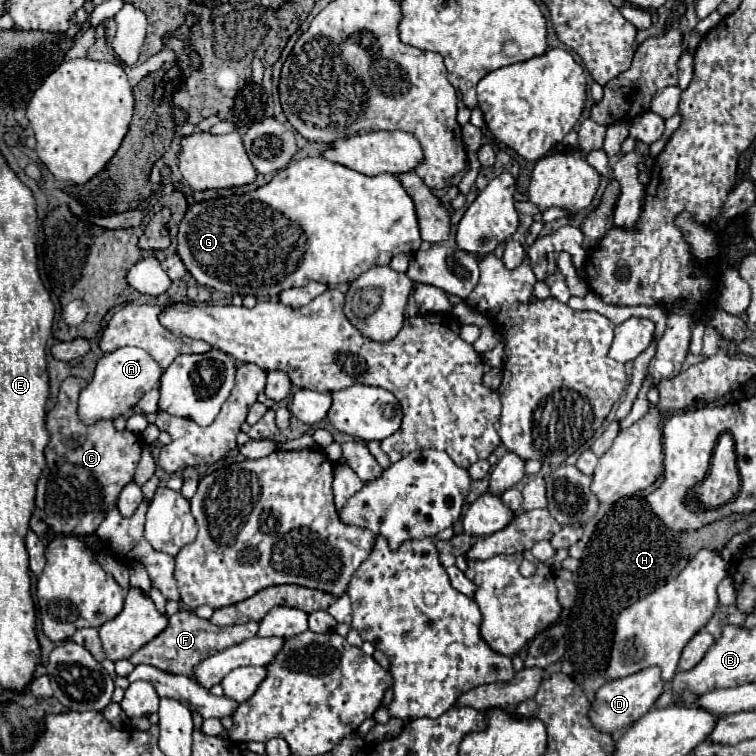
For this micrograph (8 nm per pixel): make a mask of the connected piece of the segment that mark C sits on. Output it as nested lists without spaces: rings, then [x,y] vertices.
[[[68,377],[58,393],[58,401],[54,409],[46,415],[46,429],[50,433],[50,443],[46,447],[46,471],[38,479],[38,493],[36,493],[36,509],[34,515],[40,517],[50,531],[56,535],[90,535],[98,529],[98,525],[104,521],[106,513],[116,507],[120,491],[132,481],[136,465],[142,457],[142,445],[144,439],[140,435],[130,433],[128,429],[116,431],[114,423],[110,419],[96,421],[92,425],[86,425],[78,417],[78,395],[88,385],[86,379],[80,377]]]

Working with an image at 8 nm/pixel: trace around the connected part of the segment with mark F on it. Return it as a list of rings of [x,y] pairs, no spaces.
[[[180,609],[178,613],[170,615],[170,625],[156,637],[152,639],[150,643],[146,643],[142,649],[138,649],[128,661],[132,665],[140,665],[140,663],[146,663],[146,665],[154,665],[162,671],[168,671],[168,673],[176,673],[176,675],[190,675],[190,667],[192,663],[208,657],[208,655],[214,655],[226,647],[232,647],[232,645],[238,645],[242,643],[244,639],[248,637],[254,637],[258,633],[258,623],[250,621],[250,623],[244,623],[244,625],[230,625],[230,627],[216,627],[212,625],[208,619],[200,619],[194,615],[194,611],[188,611],[188,609]]]

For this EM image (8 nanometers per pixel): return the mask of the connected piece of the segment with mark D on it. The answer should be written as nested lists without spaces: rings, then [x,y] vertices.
[[[650,667],[650,669],[640,671],[640,673],[608,681],[606,685],[602,685],[598,689],[588,717],[590,717],[590,721],[596,729],[614,735],[616,731],[622,731],[622,729],[630,727],[642,715],[646,715],[654,707],[654,703],[656,703],[656,699],[662,691],[664,691],[664,683],[660,679],[660,669],[658,667]]]

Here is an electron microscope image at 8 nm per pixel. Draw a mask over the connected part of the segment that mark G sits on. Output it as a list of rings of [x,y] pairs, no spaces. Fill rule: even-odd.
[[[326,157],[290,161],[268,185],[256,191],[194,203],[188,207],[178,231],[178,255],[200,285],[228,295],[254,295],[262,299],[276,297],[290,287],[304,287],[310,281],[324,285],[352,283],[368,269],[388,265],[398,253],[416,253],[420,243],[414,201],[396,175],[368,177]]]

